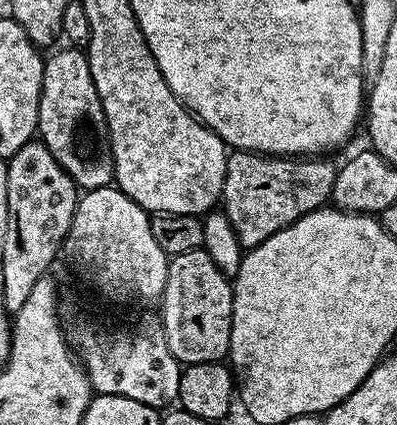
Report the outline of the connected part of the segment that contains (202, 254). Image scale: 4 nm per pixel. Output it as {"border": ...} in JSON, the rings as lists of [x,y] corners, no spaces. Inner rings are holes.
{"border":[[[203,247],[195,251],[183,251],[183,255],[171,258],[165,291],[159,298],[159,305],[161,305],[159,324],[165,331],[167,347],[182,366],[212,361],[224,362],[228,358],[231,347],[233,287],[230,278],[226,277],[223,271],[219,271],[219,267],[215,267],[215,259],[211,259],[211,255],[207,255]]]}

